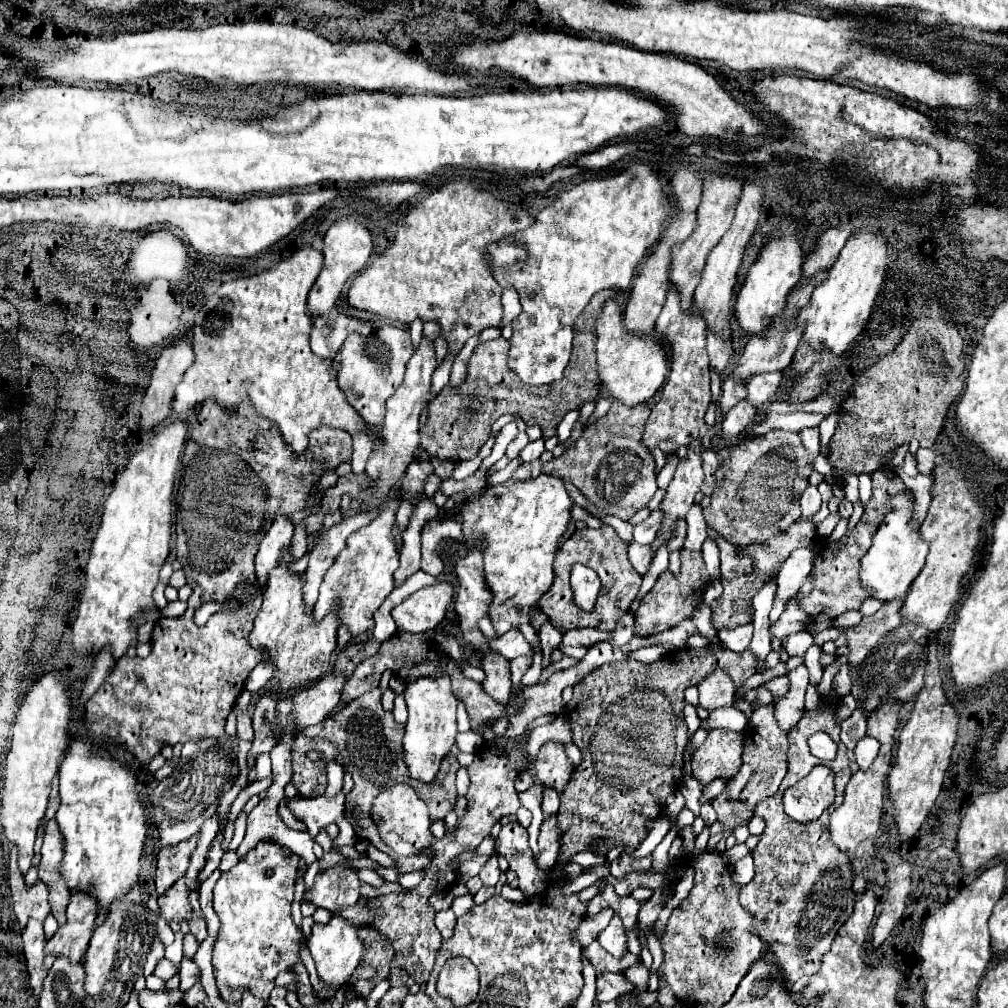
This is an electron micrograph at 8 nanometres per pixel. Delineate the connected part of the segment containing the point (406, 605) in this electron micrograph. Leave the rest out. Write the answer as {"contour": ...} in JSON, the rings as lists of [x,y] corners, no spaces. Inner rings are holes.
{"contour":[[[438,582],[436,586],[422,588],[408,596],[402,604],[392,610],[392,618],[400,632],[424,634],[436,628],[452,602],[454,588],[448,582]]]}

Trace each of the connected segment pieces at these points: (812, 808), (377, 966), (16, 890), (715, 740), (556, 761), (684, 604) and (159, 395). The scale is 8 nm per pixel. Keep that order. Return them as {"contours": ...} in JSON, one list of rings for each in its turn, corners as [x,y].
{"contours":[[[[816,766],[804,780],[784,792],[784,812],[796,822],[810,822],[834,802],[834,796],[834,772]]],[[[364,926],[358,930],[358,938],[362,938],[362,942],[366,942],[366,958],[362,960],[362,966],[356,968],[356,972],[352,975],[352,978],[348,983],[347,995],[351,999],[361,996],[353,989],[353,981],[358,979],[374,980],[374,982],[380,982],[380,980],[386,980],[388,978],[388,970],[390,970],[390,962],[394,958],[394,950],[392,946],[388,944],[388,940]]],[[[14,850],[10,852],[8,858],[8,884],[12,892],[12,910],[20,928],[24,928],[30,918],[38,918],[40,922],[44,922],[46,916],[50,914],[48,890],[40,880],[34,886],[26,886],[24,876],[18,870]]],[[[714,730],[706,742],[694,752],[692,776],[706,788],[712,780],[730,780],[738,774],[742,760],[740,752],[745,742],[744,732]]],[[[546,742],[540,748],[540,754],[534,762],[534,778],[544,788],[554,788],[558,794],[564,792],[574,764],[564,754],[564,746],[560,742]]],[[[680,550],[680,560],[682,560],[682,572],[678,578],[674,578],[668,570],[656,580],[654,588],[644,596],[636,610],[636,626],[634,634],[636,636],[654,636],[658,632],[670,630],[676,624],[680,624],[684,618],[692,614],[692,610],[700,604],[702,594],[706,588],[702,588],[700,582],[700,570],[704,568],[704,560],[700,552],[690,552],[690,550]]],[[[178,340],[166,346],[156,360],[150,384],[144,392],[140,408],[140,430],[150,432],[170,416],[170,402],[174,400],[174,388],[182,380],[188,366],[194,362],[192,346],[186,340]]]]}

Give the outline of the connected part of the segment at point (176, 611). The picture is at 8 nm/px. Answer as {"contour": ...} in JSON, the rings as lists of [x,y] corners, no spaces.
{"contour":[[[176,600],[169,602],[164,609],[162,609],[162,615],[164,617],[180,617],[187,609],[187,602]]]}

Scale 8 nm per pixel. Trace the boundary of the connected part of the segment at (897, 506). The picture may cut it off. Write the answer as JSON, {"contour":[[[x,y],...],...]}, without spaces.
{"contour":[[[904,492],[896,494],[892,498],[892,506],[894,510],[886,516],[884,524],[874,534],[872,548],[862,558],[862,568],[860,568],[862,588],[870,592],[870,598],[876,598],[884,604],[894,598],[902,598],[908,592],[912,580],[922,570],[928,554],[928,544],[920,538],[920,532],[908,528],[908,522],[912,520],[912,514],[914,514],[914,498]]]}

